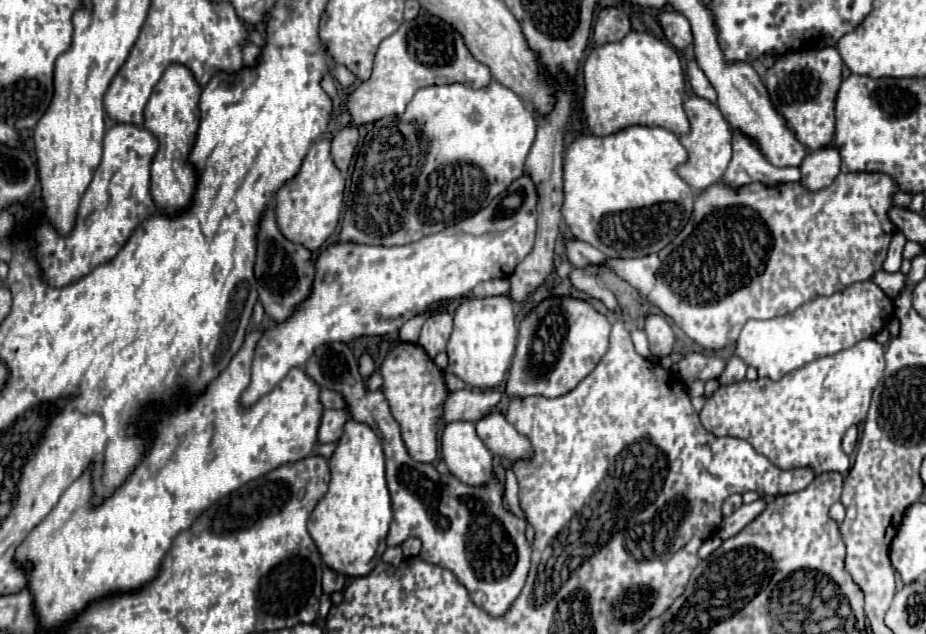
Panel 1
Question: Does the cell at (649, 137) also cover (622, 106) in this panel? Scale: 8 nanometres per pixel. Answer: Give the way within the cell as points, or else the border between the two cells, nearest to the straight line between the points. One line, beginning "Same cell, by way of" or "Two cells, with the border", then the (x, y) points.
Two cells, with the border (585, 130), (588, 133), (603, 137), (629, 126), (641, 125), (665, 128), (665, 130), (670, 130), (673, 134), (678, 135)

